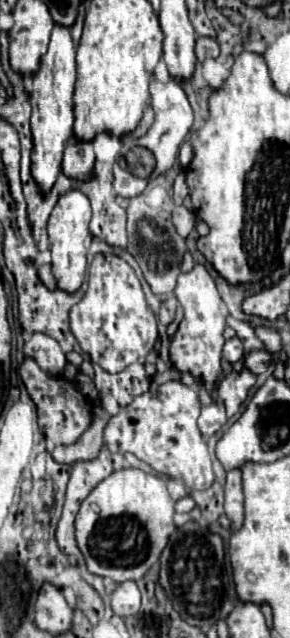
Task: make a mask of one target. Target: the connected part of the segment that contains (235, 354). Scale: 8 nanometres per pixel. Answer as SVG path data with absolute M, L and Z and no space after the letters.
M234 336L234 338L226 340L226 344L224 344L224 358L226 358L230 364L234 364L234 362L238 362L238 360L244 358L244 348L242 348L240 338Z

